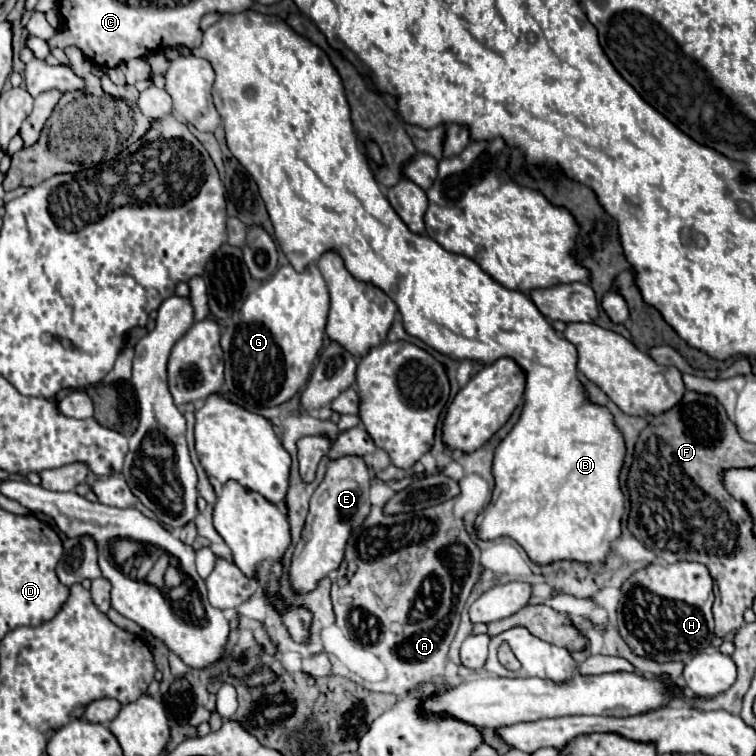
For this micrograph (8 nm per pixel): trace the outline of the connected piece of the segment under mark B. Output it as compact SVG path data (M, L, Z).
M244 10L244 12L238 12L238 14L222 14L220 20L216 20L204 32L202 44L194 50L194 54L200 56L200 58L206 58L212 64L212 68L216 70L216 82L214 82L212 94L214 94L214 104L218 108L218 114L222 116L222 122L224 122L228 148L230 148L232 156L238 158L238 162L252 174L254 182L258 184L260 196L262 196L262 200L268 208L270 220L274 224L276 240L278 240L284 256L288 258L288 262L294 266L294 270L300 272L308 264L316 262L326 250L336 250L342 256L346 268L358 280L378 286L398 304L398 310L404 318L404 328L410 336L420 338L422 342L426 342L434 350L438 350L438 352L442 352L450 358L456 358L456 360L474 360L474 362L482 362L482 364L492 364L502 356L510 356L526 372L528 380L526 380L526 392L524 392L524 410L522 410L522 416L520 416L518 424L512 428L512 432L500 442L500 446L494 452L492 474L496 478L496 488L494 488L494 494L492 494L492 502L476 518L478 536L482 540L494 540L494 538L500 538L500 536L510 536L538 564L550 564L554 560L578 560L578 562L588 562L588 564L602 564L608 550L610 550L612 540L620 536L620 518L622 518L622 512L624 512L624 496L622 496L622 490L620 490L618 474L620 474L620 468L622 468L622 462L624 462L626 446L624 446L622 434L618 432L618 428L612 420L612 414L604 406L584 404L586 390L580 384L578 372L576 372L576 360L578 360L576 348L568 340L564 340L562 336L558 336L554 332L554 328L548 324L548 320L540 314L536 304L526 294L522 294L518 290L504 288L502 284L494 282L494 278L488 276L474 260L470 260L462 254L448 252L438 242L434 242L432 238L416 236L408 230L408 226L400 220L400 216L394 212L394 208L390 206L390 202L386 200L382 190L378 188L378 184L374 180L374 174L368 166L368 160L358 148L358 140L356 140L356 134L354 134L352 120L350 120L350 106L348 106L348 100L346 100L346 94L344 94L344 84L342 84L340 74L332 66L330 58L316 44L312 44L308 38L296 34L280 16L260 14L260 12L254 12L254 10Z

